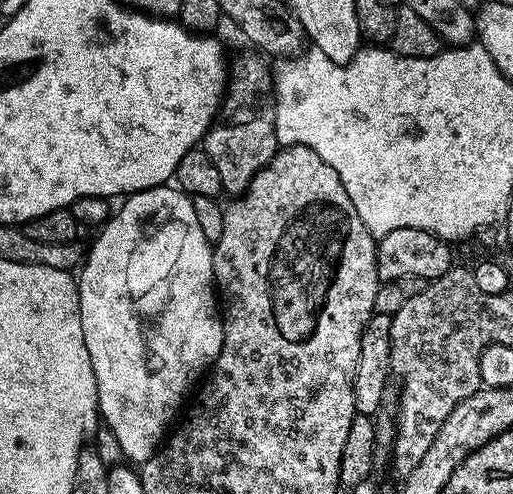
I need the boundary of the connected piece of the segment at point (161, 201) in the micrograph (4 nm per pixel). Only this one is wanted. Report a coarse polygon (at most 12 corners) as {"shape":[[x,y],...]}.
{"shape":[[139,190],[77,275],[98,412],[157,454],[224,332],[188,194]]}

